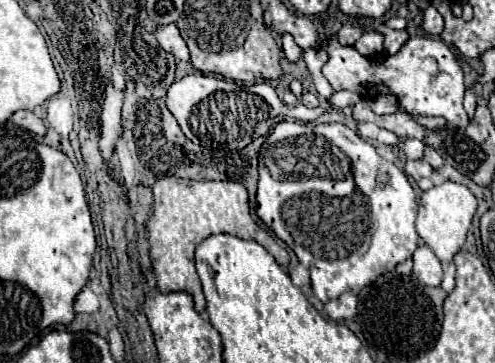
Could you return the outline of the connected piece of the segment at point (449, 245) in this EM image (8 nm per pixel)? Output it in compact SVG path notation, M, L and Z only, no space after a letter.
M444 181L422 193L416 231L442 263L450 263L454 253L460 251L466 241L474 213L476 213L476 197L470 193L470 189L454 181Z

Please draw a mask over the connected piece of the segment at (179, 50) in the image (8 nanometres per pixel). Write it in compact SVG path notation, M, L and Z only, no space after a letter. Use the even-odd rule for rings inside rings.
M164 25L156 29L156 39L160 43L160 47L168 53L172 53L176 59L180 61L190 61L190 53L188 47L184 43L184 39L180 37L180 31L176 25Z

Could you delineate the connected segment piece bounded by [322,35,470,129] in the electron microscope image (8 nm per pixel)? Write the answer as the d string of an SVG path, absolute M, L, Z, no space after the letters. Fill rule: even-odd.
M336 35L326 37L322 47L330 55L322 67L324 77L330 81L334 91L348 89L360 97L376 95L394 95L398 97L400 109L410 115L424 117L444 117L454 127L468 127L470 119L462 107L464 97L464 75L462 69L450 51L450 47L430 35L410 35L396 55L376 55L364 57L354 47L342 45Z

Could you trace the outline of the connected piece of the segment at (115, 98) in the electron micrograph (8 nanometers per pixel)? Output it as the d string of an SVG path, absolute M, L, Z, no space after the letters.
M106 83L106 101L100 115L100 149L108 159L116 147L116 139L122 135L120 125L120 109L122 109L124 93L118 91L112 83Z

